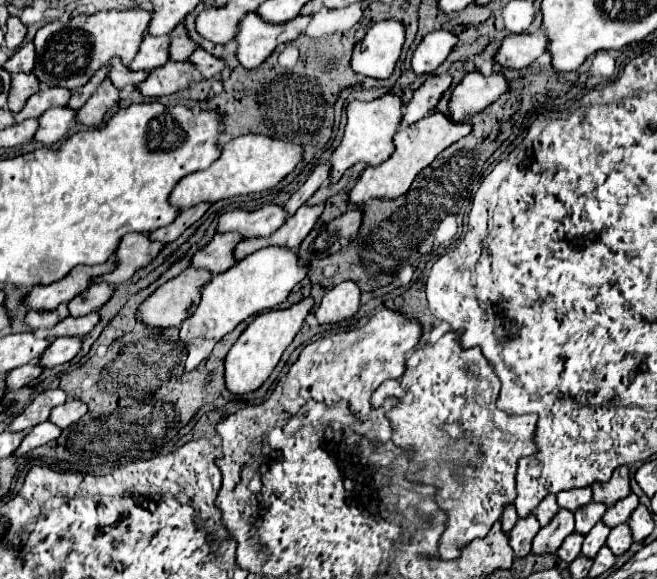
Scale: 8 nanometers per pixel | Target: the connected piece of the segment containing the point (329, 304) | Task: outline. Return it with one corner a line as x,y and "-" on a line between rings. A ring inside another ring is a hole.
346,280
326,292
322,304
314,310
320,324
350,320
360,308
360,286
352,280

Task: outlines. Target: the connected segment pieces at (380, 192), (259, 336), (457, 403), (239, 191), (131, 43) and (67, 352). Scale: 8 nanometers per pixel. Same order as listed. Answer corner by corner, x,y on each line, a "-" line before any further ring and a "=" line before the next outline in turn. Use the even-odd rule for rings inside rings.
434,112
422,120
418,120
416,124
408,126
408,128
400,128
394,136
394,152
390,154
388,160
384,160
382,164
374,166
374,168
366,168
358,182
354,184
354,188
350,190
350,204
360,206
366,204
368,200
374,198
388,198
394,200
396,196
404,196
404,192
410,190
414,178
428,166
432,164
432,160
450,144
454,144
456,140
464,138
466,134
470,134
472,124
470,122
452,122
448,116
=
304,298
286,310
270,310
256,316
226,356
226,388
232,394
248,394
260,388
264,380
272,374
276,364
280,362
282,352
290,346
294,336
300,332
304,318
312,308
314,308
314,300
=
464,330
444,334
436,344
412,352
406,360
406,372
396,380
386,380
372,396
372,406
378,408
386,396
400,398
400,404
388,412
392,420
396,446
418,448
416,462
422,462
432,470
430,484
438,486
438,504
448,510
446,532
440,540
440,556
444,560
458,558
460,548
474,538
484,538
492,524
502,516
502,508
516,498
516,460
536,452
532,442
536,428
536,414
506,416
502,422
502,410
496,408
500,380
488,366
480,348
462,350
458,340
-
444,424
460,424
460,440
468,438
478,446
478,458
482,462
476,466
476,478
464,478
458,492
456,472
450,472
446,452
454,438
442,430
=
260,134
238,136
222,148
220,158
210,168
184,176
172,190
170,204
176,206
178,210
184,210
200,202
218,202
232,196
264,192
268,188
274,188
280,180
284,180
300,160
302,160
302,148
296,144
=
130,8
130,10
106,10
96,12
92,16
74,16
68,24
64,22
48,22
42,26
36,36
36,68
34,74
38,76
40,84
46,86
64,86
68,90
82,88
90,78
92,72
100,70
108,64
110,58
120,56
122,62
128,66
132,64
144,34
148,30
152,12
144,8
=
54,338
44,354
36,360
42,368
52,368
72,360
80,350
80,338

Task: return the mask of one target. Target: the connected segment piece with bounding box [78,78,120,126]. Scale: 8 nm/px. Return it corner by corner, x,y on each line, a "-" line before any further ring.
106,78
98,86
98,90
94,92
94,96
78,110
78,122
86,124
86,126
100,126
104,122
104,114
116,102
120,102
120,90
112,88
112,82

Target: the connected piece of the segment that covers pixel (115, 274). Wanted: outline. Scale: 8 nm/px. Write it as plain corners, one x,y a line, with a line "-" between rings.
126,234
114,252
116,268
104,276
96,276
94,282
104,280
116,286
130,280
140,266
146,266
162,250
162,246
162,242
150,242
144,234

